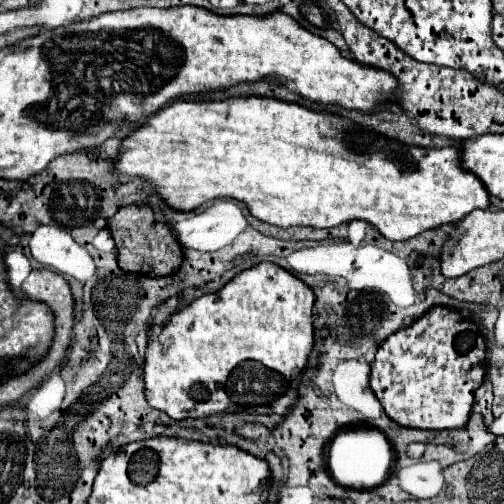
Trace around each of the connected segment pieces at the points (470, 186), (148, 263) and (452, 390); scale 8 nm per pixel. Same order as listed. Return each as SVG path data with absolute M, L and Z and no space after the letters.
M266 97L208 103L176 101L136 129L120 145L118 159L114 161L114 171L122 183L142 177L154 185L170 207L180 211L194 211L216 197L230 197L246 203L256 219L284 229L296 225L322 229L362 219L378 227L390 241L406 241L422 231L458 223L474 209L490 209L488 189L472 171L462 167L456 147L416 149L400 145L344 117Z
M128 205L122 207L114 217L108 219L108 227L116 239L118 247L118 265L126 271L146 273L150 277L172 275L184 263L184 247L174 237L174 231L168 223L154 219L154 209L150 205Z
M432 307L380 345L372 361L370 387L392 421L416 429L462 429L468 425L474 393L486 375L486 345L476 345L480 353L468 353L472 345L464 341L464 329L468 329L468 321L458 311Z

